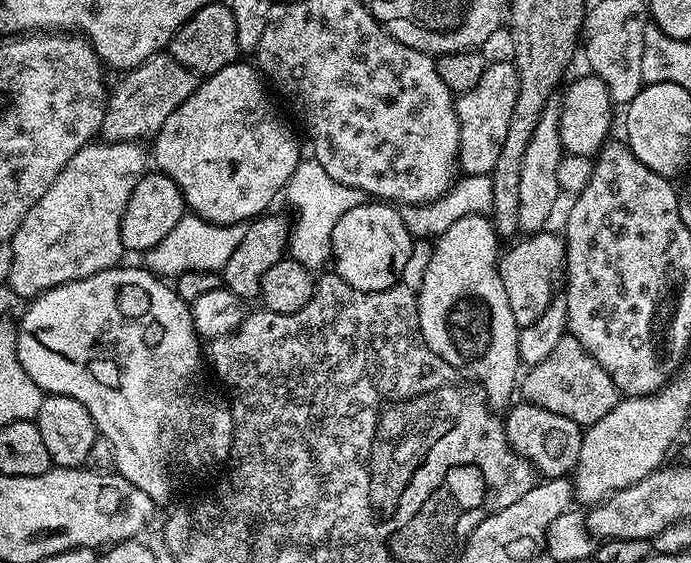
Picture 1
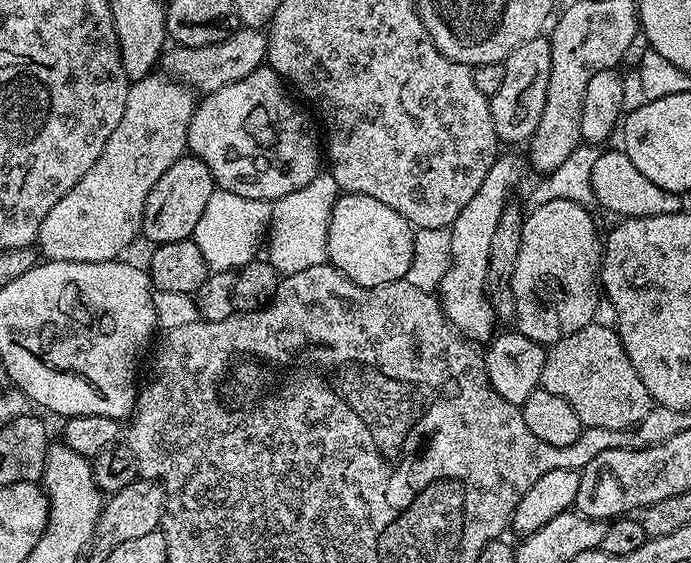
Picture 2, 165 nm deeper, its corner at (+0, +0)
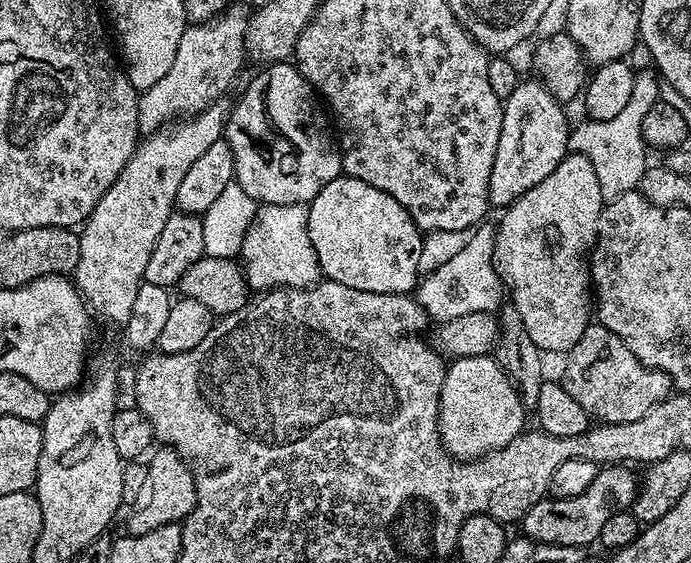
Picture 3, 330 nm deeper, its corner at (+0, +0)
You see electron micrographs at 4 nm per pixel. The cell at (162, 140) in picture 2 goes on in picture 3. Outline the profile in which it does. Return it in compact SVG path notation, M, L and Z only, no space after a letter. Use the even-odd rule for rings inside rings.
M233 3L224 9L223 13L214 20L208 20L205 24L189 23L182 34L182 42L178 42L178 54L174 54L174 66L154 82L145 92L139 93L140 101L140 123L145 129L156 130L161 126L167 126L181 118L195 116L196 113L204 111L216 100L225 95L223 93L236 80L240 67L246 64L246 53L244 51L244 36L248 33L248 21L250 19L249 9L242 5Z

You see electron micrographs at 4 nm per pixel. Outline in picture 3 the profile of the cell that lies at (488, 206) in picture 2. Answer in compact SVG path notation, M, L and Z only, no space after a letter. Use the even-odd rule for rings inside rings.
M521 79L520 85L502 101L502 134L498 138L498 150L494 154L494 166L490 174L488 202L493 209L503 210L514 203L526 190L538 186L542 178L554 174L554 170L569 155L568 138L570 123L564 113L565 105L550 94L539 79Z

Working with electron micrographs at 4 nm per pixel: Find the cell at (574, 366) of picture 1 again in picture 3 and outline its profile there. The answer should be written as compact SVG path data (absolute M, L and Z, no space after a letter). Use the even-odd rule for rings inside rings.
M599 322L589 323L582 338L578 338L576 345L567 352L565 360L568 361L564 364L562 383L566 394L577 400L588 417L602 424L638 422L674 392L669 376L638 362L638 358L630 354L626 342Z

